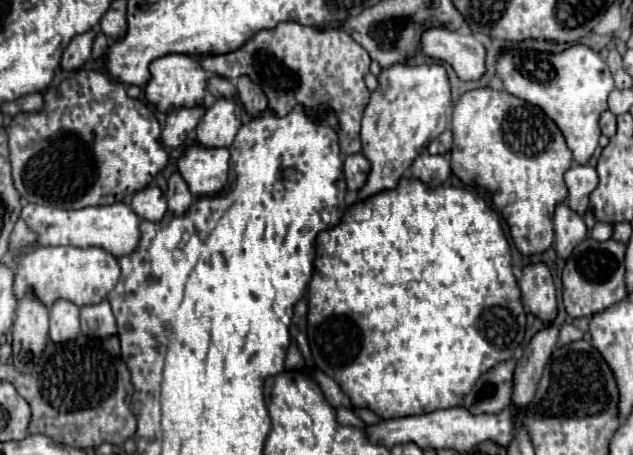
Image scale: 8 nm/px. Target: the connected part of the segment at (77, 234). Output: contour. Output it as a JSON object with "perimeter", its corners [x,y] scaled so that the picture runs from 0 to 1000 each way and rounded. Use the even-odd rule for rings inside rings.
{"perimeter":[[[182,444],[172,453],[137,453],[128,462],[96,462],[87,453],[43,448],[33,462],[33,479],[46,497],[46,505],[58,514],[58,541],[160,541],[182,563],[197,563],[216,545],[223,519],[216,505],[216,470],[210,470],[210,462],[194,444]]]}

